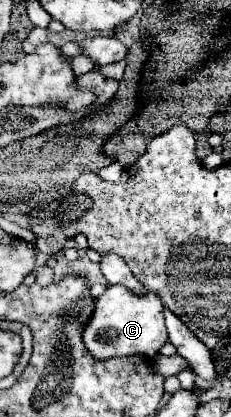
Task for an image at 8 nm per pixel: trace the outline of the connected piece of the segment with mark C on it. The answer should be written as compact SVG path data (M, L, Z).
M111 285L99 299L93 319L85 327L85 347L97 359L123 357L123 355L145 355L155 357L159 349L169 341L163 323L163 301L157 293L147 291L137 295L125 285Z

